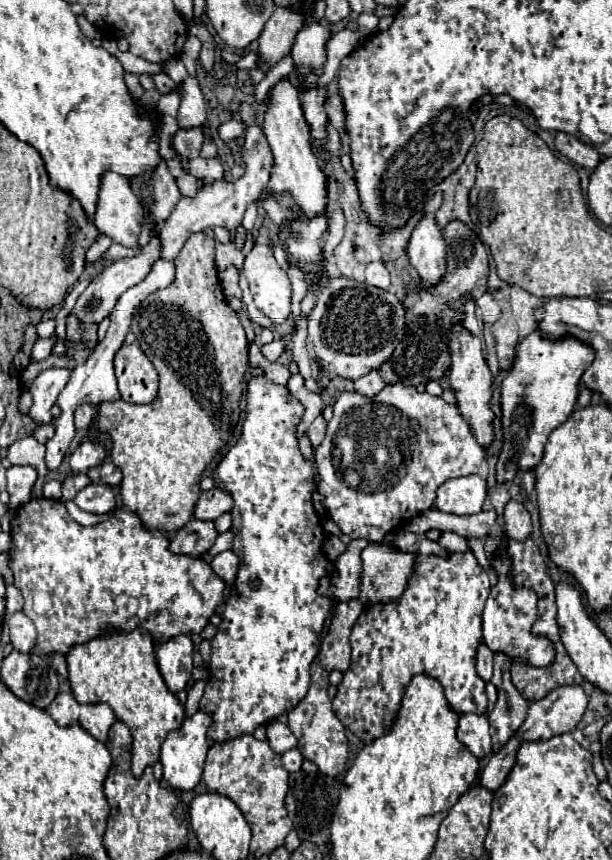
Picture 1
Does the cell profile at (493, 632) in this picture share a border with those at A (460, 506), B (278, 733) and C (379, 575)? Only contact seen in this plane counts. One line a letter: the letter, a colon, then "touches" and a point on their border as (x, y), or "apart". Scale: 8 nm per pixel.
A: apart
B: apart
C: apart

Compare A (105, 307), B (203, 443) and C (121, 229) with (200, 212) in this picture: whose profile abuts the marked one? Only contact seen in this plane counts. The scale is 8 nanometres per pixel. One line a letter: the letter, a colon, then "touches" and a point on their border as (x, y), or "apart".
A: touches (159, 245)
B: touches (187, 238)
C: apart

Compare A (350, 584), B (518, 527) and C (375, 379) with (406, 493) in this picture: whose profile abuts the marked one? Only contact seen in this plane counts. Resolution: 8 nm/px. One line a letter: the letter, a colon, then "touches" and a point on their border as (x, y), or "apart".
A: touches (362, 538)
B: apart
C: touches (369, 398)

